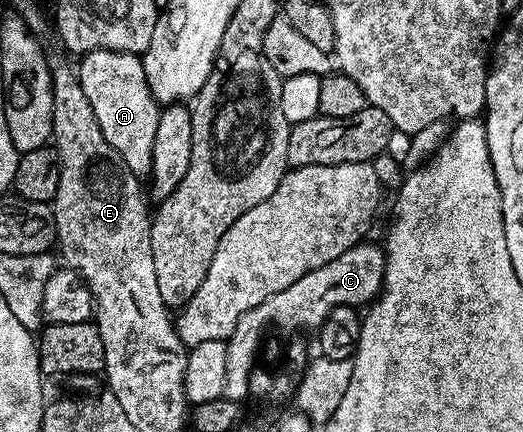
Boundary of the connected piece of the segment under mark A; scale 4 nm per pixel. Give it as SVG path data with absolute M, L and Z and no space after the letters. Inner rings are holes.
M95 50L79 59L78 73L82 92L86 92L90 108L94 108L94 117L98 119L98 128L102 128L102 136L106 136L106 144L118 152L132 174L141 180L147 179L152 172L154 131L158 128L161 107L146 82L143 57L130 52Z

